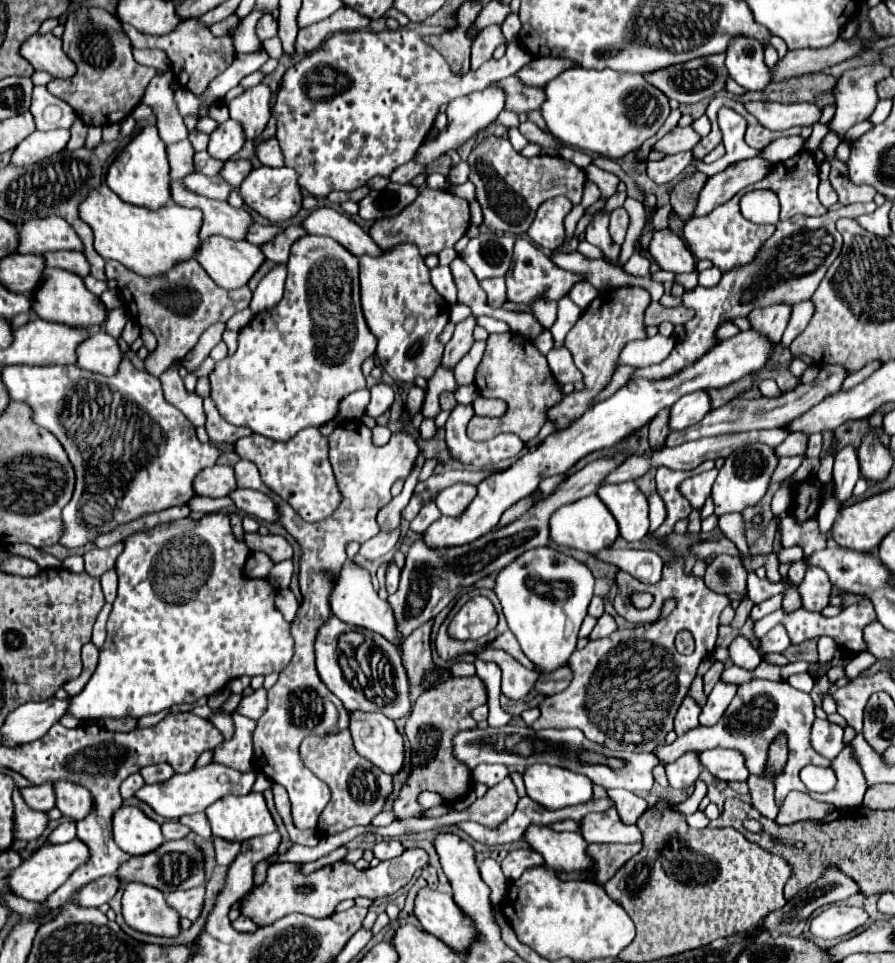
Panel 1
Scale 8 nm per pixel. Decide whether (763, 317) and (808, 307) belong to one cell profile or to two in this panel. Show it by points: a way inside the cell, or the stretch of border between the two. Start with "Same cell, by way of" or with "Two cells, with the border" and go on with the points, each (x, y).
Two cells, with the border (781, 344), (781, 339), (784, 330), (786, 329), (788, 322), (790, 321), (791, 305)

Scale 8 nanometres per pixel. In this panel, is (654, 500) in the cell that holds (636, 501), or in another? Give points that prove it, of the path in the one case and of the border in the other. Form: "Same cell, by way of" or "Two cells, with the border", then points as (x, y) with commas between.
Two cells, with the border (646, 495), (649, 504), (650, 534)

